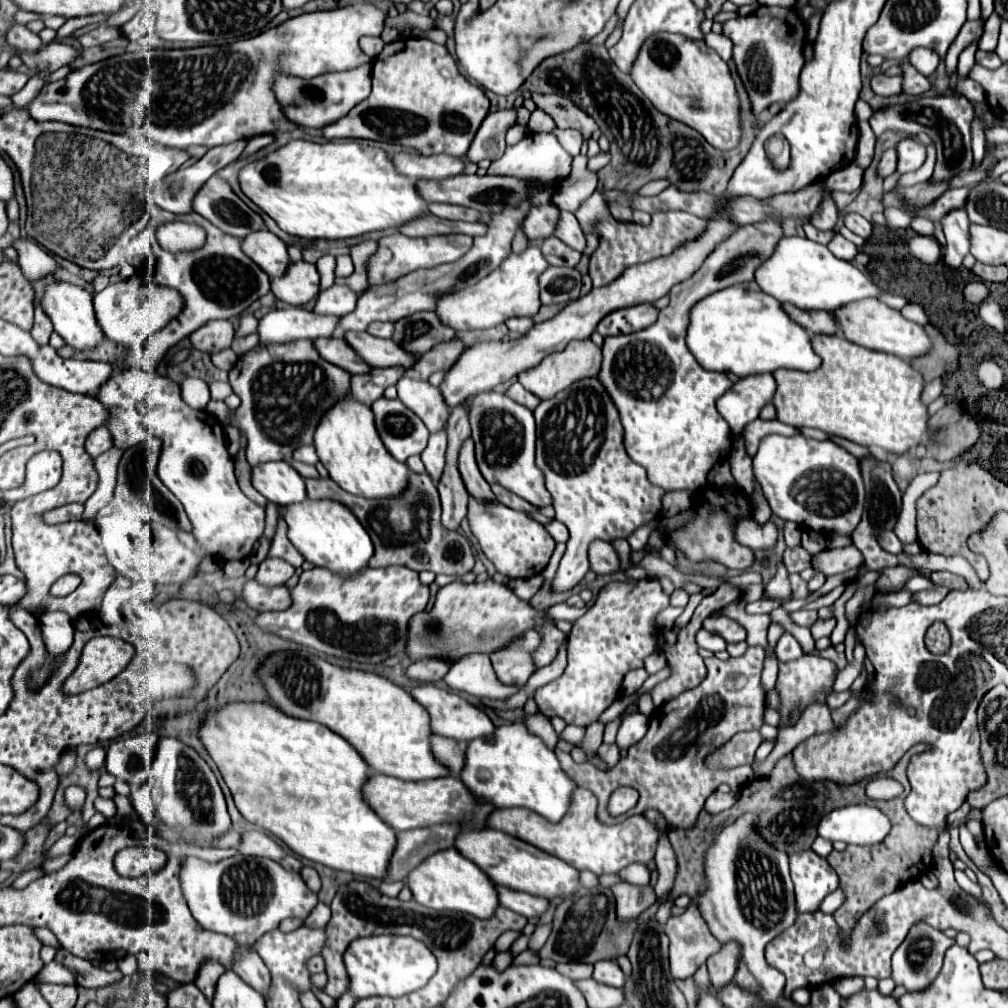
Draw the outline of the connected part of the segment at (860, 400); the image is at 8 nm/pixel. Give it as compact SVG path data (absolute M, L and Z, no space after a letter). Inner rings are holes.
M816 335L812 337L812 345L814 345L814 351L822 357L820 369L812 373L778 369L772 373L778 383L778 389L772 401L778 411L778 421L792 427L822 429L836 437L854 441L858 445L864 445L864 447L876 445L896 455L902 455L912 447L924 445L928 441L928 435L930 437L936 435L936 429L930 429L928 425L928 419L930 419L928 407L920 399L924 389L924 379L908 361L880 351L870 351L862 345L856 345L836 335Z

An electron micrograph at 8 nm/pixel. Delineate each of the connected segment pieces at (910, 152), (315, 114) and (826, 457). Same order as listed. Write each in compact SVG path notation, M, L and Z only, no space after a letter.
M902 139L896 145L896 153L898 153L898 171L900 173L920 169L924 159L926 159L926 149L916 139L914 141L912 139Z
M360 65L350 71L340 73L324 73L314 79L302 79L302 77L290 77L282 69L274 71L272 79L272 93L282 109L282 115L300 127L316 127L322 129L324 125L330 125L344 117L354 105L364 101L370 95L370 71L372 65Z
M770 435L762 439L758 453L754 455L754 475L762 485L764 497L774 515L798 523L802 529L810 529L816 533L838 533L850 537L856 529L866 501L866 489L862 485L862 475L858 469L858 459L850 455L844 447L836 445L834 441L816 441L802 435L796 437L782 437Z

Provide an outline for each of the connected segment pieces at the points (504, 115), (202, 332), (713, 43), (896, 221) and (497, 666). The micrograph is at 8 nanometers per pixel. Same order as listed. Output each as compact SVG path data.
M498 109L494 113L488 113L486 119L482 121L472 147L468 151L468 161L482 161L482 159L498 159L502 157L506 143L504 143L504 135L506 131L516 125L516 109Z
M226 319L208 321L206 325L202 325L190 335L192 345L206 353L214 353L214 351L230 347L232 339L234 339L234 325Z
M708 33L704 37L706 45L712 47L724 61L730 61L732 59L732 41L726 37L726 35L718 35L718 33Z
M884 209L884 217L886 217L886 227L890 231L906 229L910 225L910 217L906 213L902 213L900 209Z
M528 631L506 649L492 653L490 661L498 681L502 681L504 685L524 685L528 677L536 671L530 653L538 647L538 643L540 635L536 631Z

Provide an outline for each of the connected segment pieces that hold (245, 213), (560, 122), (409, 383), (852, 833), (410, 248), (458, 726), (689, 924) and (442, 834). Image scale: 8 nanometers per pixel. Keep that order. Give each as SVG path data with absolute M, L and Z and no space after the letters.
M216 175L210 177L196 193L192 207L212 225L238 239L244 239L254 231L266 229L264 219L232 191L228 181Z
M532 95L534 103L552 115L558 129L576 129L582 133L584 139L590 139L592 133L598 129L596 121L588 117L582 109L578 109L570 99L558 95Z
M402 375L396 383L398 399L412 409L430 431L438 431L448 421L448 407L440 395L438 387L432 387L428 381L418 381Z
M846 805L822 817L818 835L828 841L876 845L890 833L890 821L874 805Z
M402 233L382 237L378 243L378 253L368 263L368 279L370 285L378 285L384 281L392 281L400 275L406 275L410 271L416 271L420 267L436 267L442 263L452 263L466 255L472 247L474 239L468 235L434 235L424 239L410 239Z
M420 685L420 687L412 689L412 697L418 703L422 703L426 707L426 711L430 713L432 729L434 729L436 735L450 737L450 739L462 741L462 743L472 743L474 739L482 739L486 743L494 743L496 727L492 725L488 715L484 711L480 711L478 707L474 707L472 703L468 703L466 699L458 697L456 693L450 693L446 689L438 689L436 685Z
M694 903L682 915L670 917L664 931L670 937L670 973L674 979L692 977L720 949L720 941L712 937Z
M434 825L430 829L410 829L398 833L398 845L390 861L390 881L404 881L408 873L426 857L454 845L458 829L454 825Z

